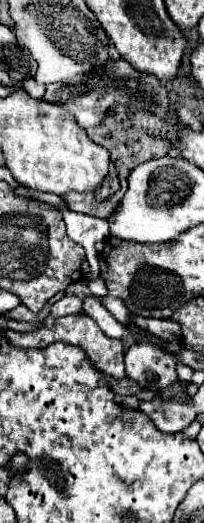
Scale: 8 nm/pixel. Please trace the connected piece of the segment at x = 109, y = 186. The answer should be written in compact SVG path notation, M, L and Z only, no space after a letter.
M109 163L109 173L103 179L103 183L99 185L99 189L95 191L95 199L97 201L105 201L109 195L113 195L119 189L119 179L117 179L117 169L113 163Z

